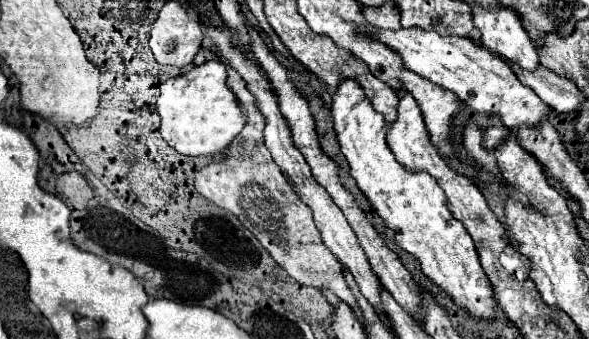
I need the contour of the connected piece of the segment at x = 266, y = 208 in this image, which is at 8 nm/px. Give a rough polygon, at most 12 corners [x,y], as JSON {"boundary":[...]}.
{"boundary":[[231,66],[247,114],[197,192],[233,212],[291,278],[347,302],[343,268],[263,144],[265,120]]}

